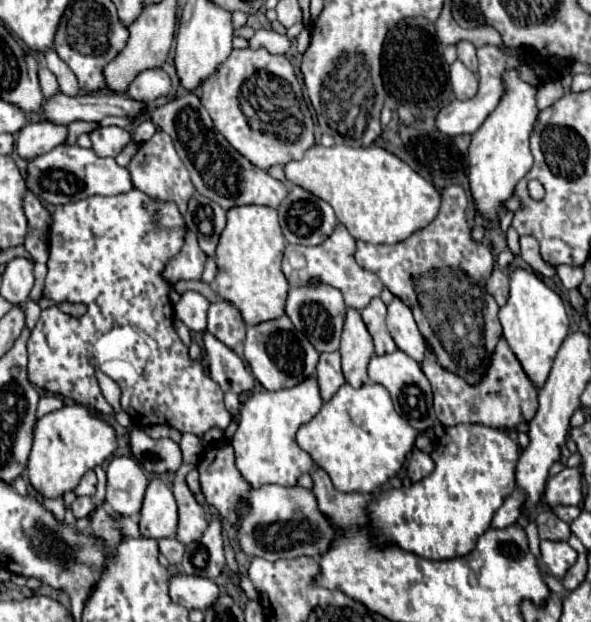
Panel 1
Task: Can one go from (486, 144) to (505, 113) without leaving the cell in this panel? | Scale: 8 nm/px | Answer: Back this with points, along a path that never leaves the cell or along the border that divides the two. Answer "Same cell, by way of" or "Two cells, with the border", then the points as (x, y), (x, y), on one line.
Same cell, by way of (488, 140)

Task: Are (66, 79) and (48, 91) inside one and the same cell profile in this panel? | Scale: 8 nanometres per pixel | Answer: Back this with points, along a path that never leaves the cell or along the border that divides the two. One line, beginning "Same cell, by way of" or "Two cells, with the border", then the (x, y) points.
Two cells, with the border (43, 63), (56, 75), (56, 78), (58, 79), (58, 84), (60, 85), (60, 92)

